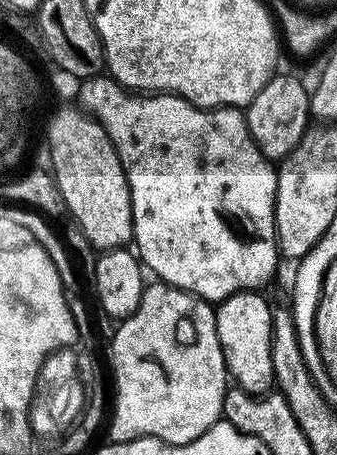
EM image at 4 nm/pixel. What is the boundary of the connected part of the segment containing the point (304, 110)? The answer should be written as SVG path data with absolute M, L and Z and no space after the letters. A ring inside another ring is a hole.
M275 75L255 95L255 99L247 106L247 120L249 122L249 133L253 142L259 147L259 151L268 157L270 161L277 163L289 156L289 152L300 143L301 137L311 125L311 114L309 112L310 90L297 77L281 77Z

